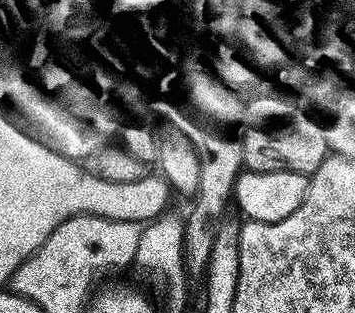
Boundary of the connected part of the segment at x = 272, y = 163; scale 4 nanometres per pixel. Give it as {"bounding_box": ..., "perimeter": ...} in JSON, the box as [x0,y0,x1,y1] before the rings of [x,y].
{"bounding_box":[241,115,329,177],"perimeter":[[[302,115],[286,121],[275,121],[270,125],[248,126],[241,135],[244,168],[261,173],[301,173],[310,177],[321,165],[321,161],[327,159],[329,152],[322,122],[318,118],[310,119]]]}

